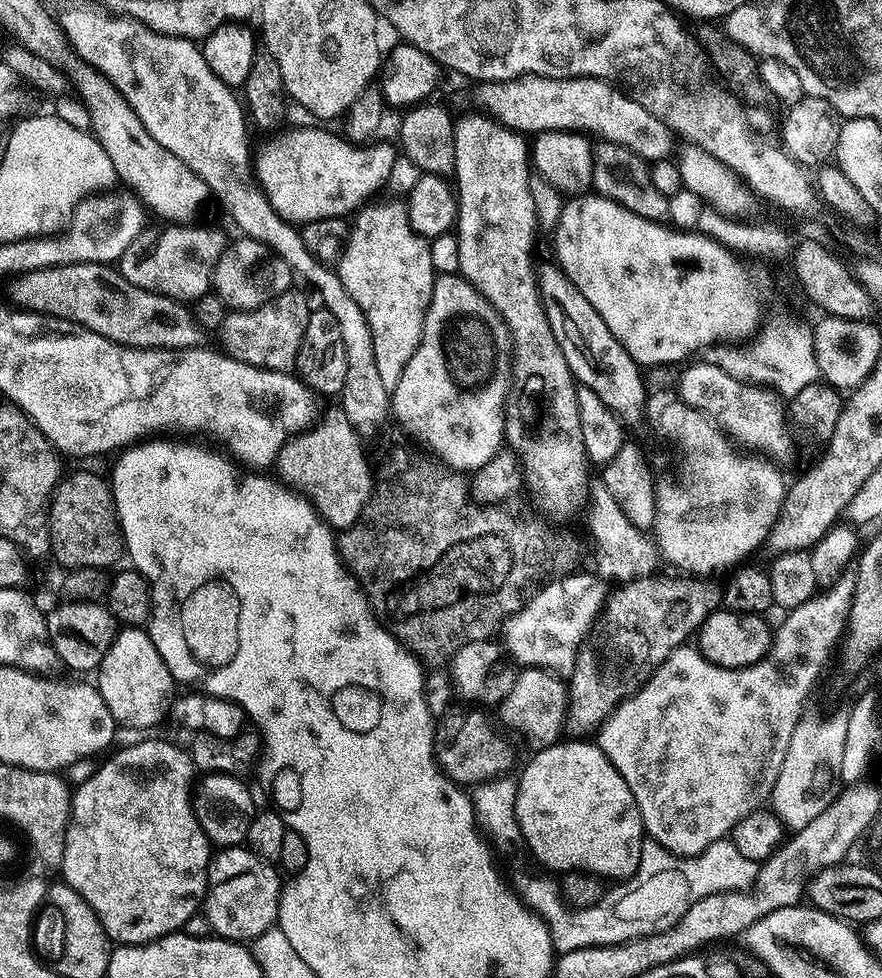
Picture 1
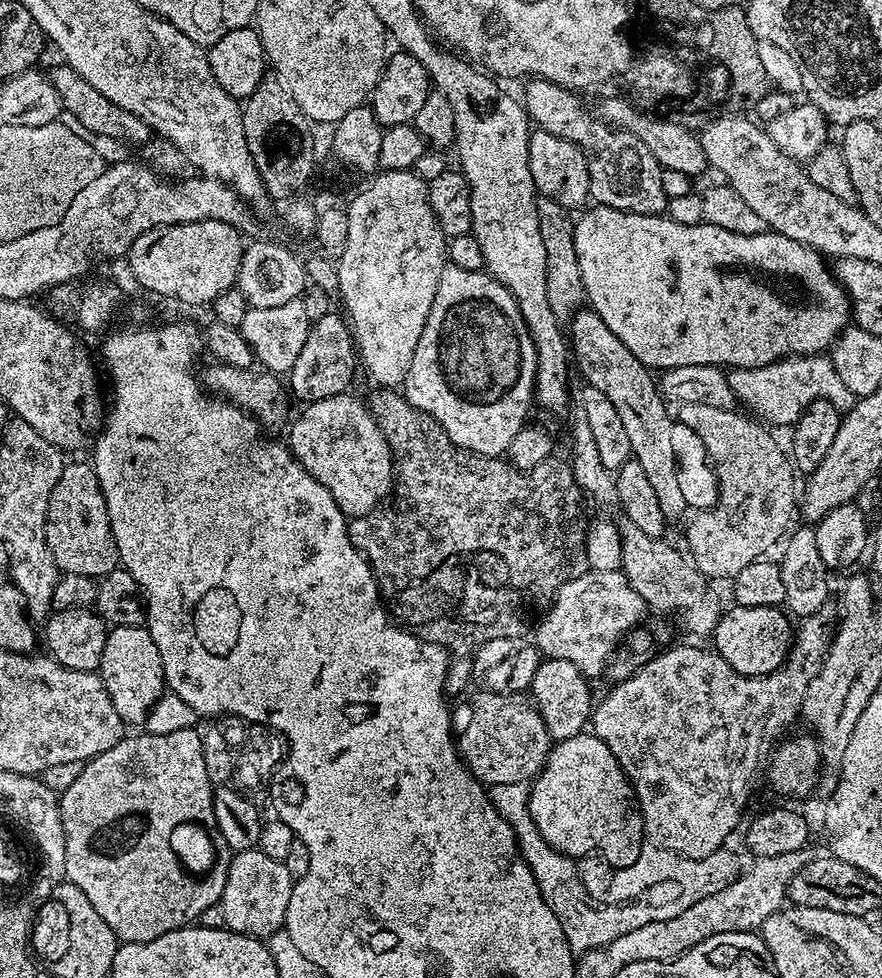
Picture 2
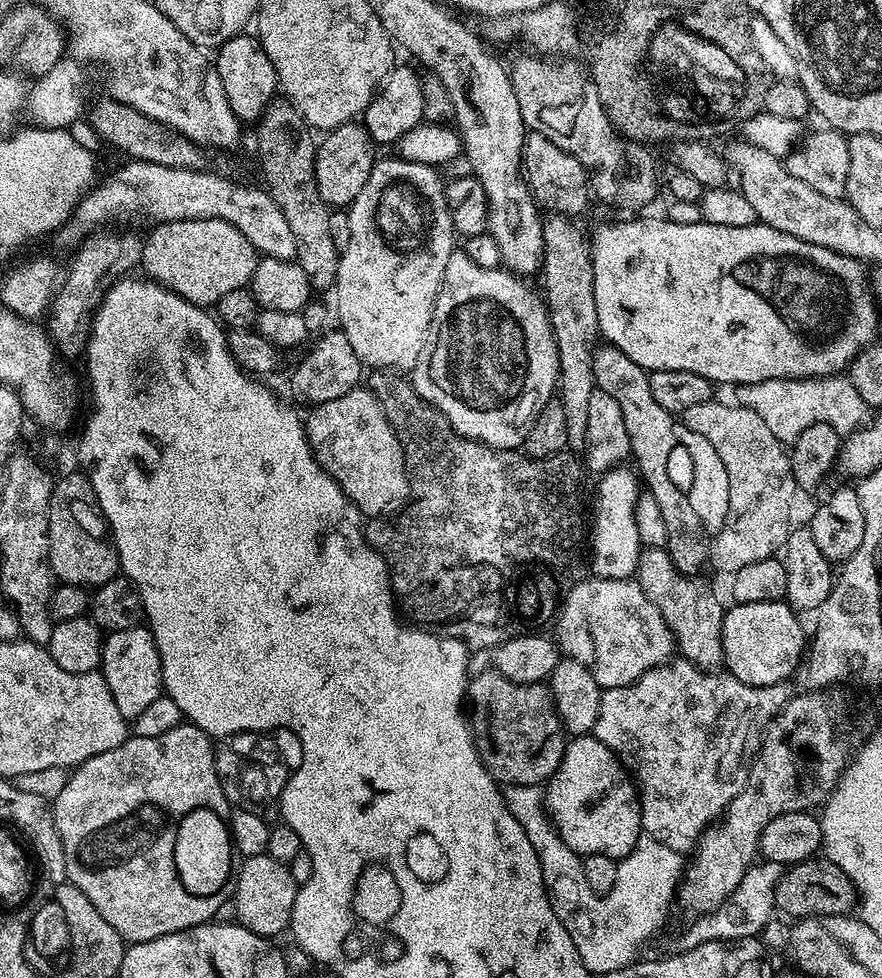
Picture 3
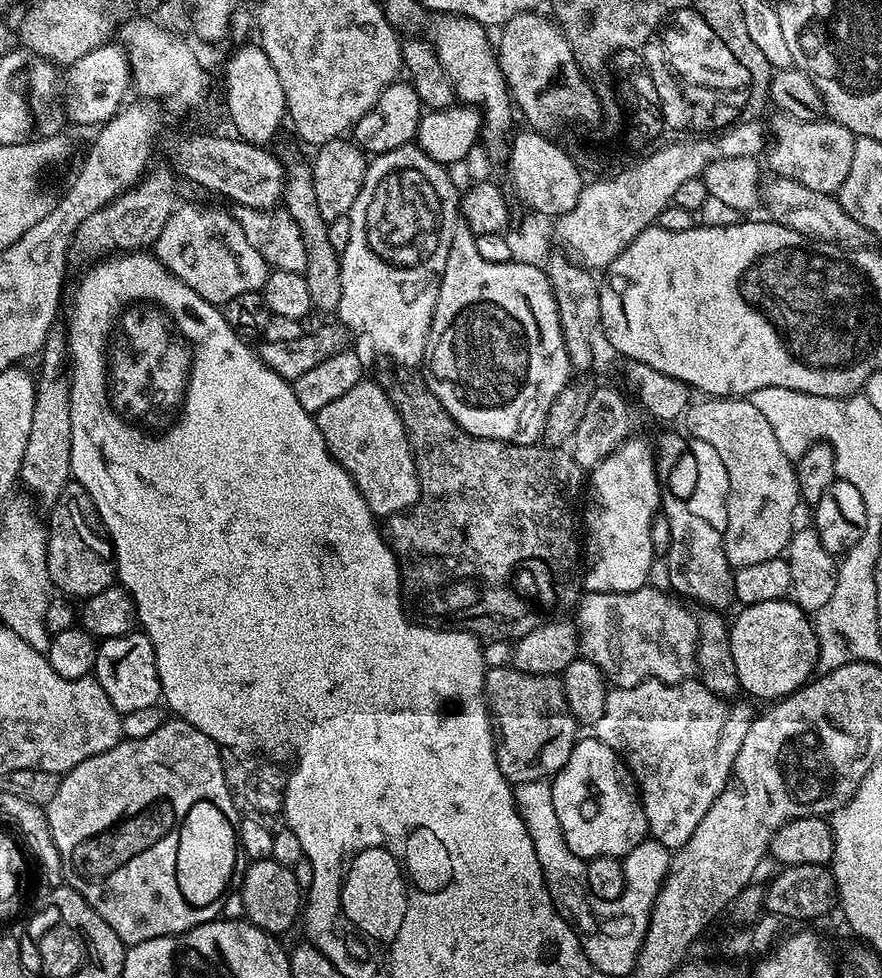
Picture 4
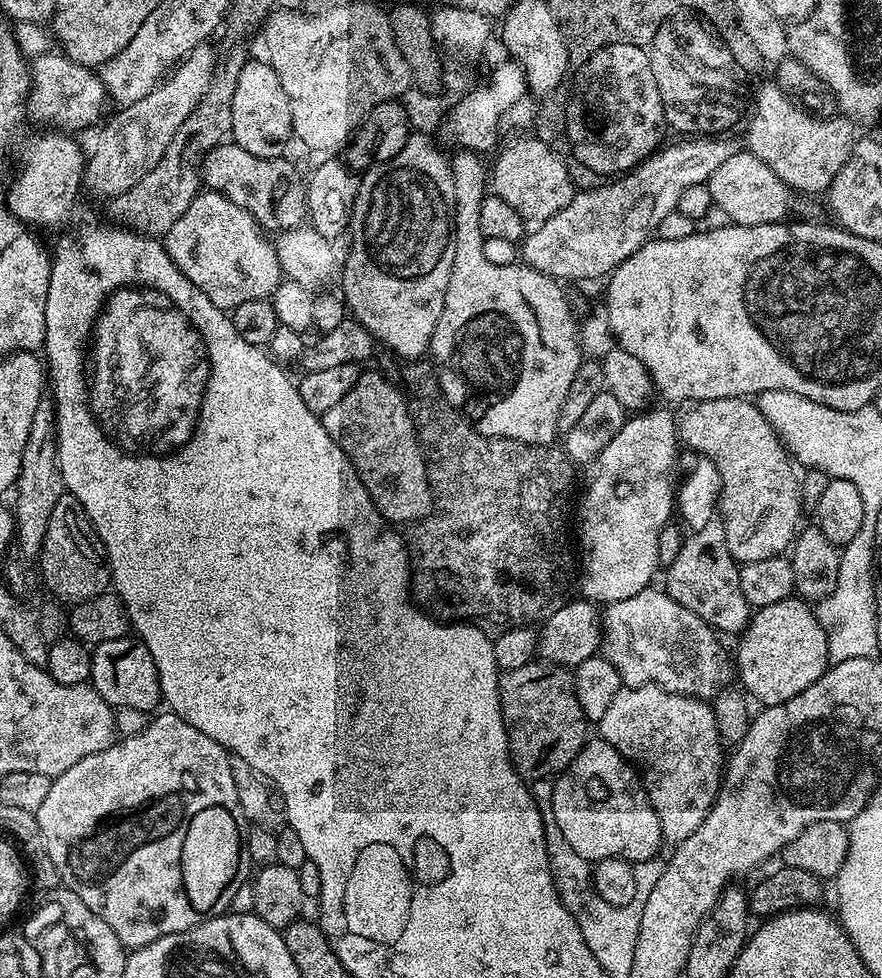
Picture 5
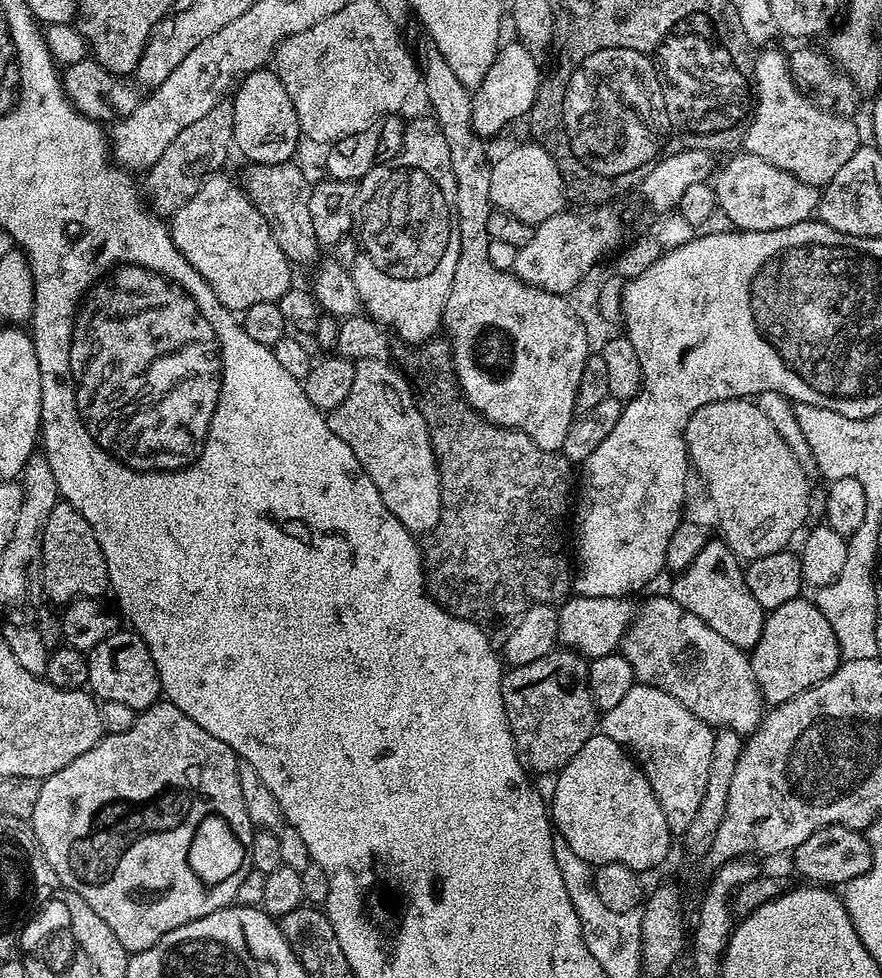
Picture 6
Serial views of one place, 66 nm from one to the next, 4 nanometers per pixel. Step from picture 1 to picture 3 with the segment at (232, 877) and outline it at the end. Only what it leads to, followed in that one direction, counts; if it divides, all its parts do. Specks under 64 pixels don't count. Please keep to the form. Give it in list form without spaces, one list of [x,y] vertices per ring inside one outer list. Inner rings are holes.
[[[250,856],[243,863],[234,872],[235,923],[259,936],[276,938],[283,928],[285,931],[291,925],[298,885],[291,878],[288,865],[278,862],[273,856]]]

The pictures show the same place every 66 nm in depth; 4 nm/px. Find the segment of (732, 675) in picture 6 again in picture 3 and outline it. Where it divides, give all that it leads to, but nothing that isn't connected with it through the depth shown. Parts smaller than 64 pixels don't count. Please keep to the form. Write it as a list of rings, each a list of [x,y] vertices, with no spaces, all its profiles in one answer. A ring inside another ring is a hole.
[[[591,579],[577,580],[559,605],[554,639],[561,653],[588,665],[601,690],[624,688],[651,668],[669,663],[678,648],[676,638],[637,581]]]

